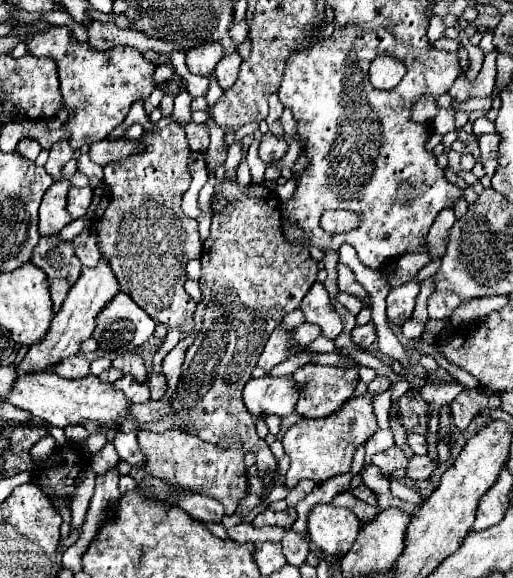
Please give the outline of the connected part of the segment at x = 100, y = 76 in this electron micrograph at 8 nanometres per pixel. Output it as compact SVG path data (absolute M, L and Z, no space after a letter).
M48 26L46 30L28 36L24 42L32 56L52 58L58 66L60 90L64 94L66 108L70 110L64 128L70 132L74 150L84 144L104 140L118 124L122 124L132 102L146 100L156 86L152 82L152 72L156 66L148 62L136 48L114 46L98 52L90 46L70 40L70 28L66 26Z

